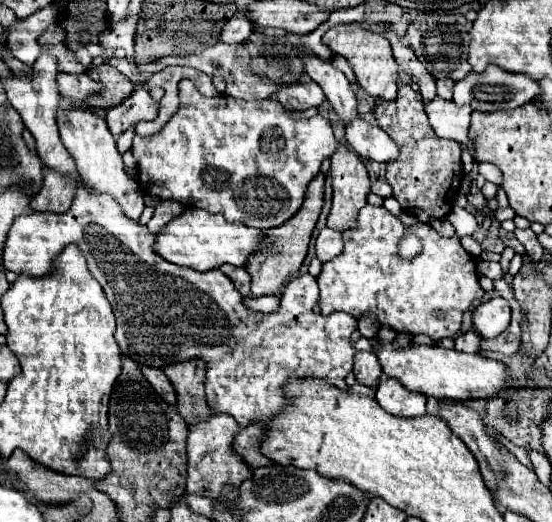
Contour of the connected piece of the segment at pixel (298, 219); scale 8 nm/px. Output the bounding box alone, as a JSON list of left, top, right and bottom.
[245,174,325,298]

